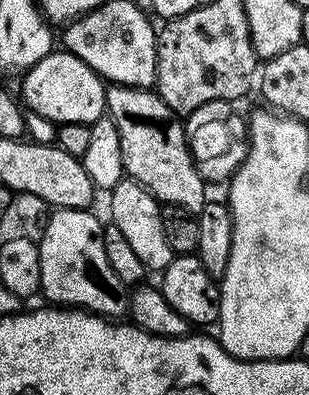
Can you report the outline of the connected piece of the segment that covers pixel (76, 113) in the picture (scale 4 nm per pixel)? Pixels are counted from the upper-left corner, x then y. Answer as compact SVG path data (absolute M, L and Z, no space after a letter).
M53 50L22 75L22 103L53 124L95 124L97 118L106 115L107 86L103 78L72 52Z

